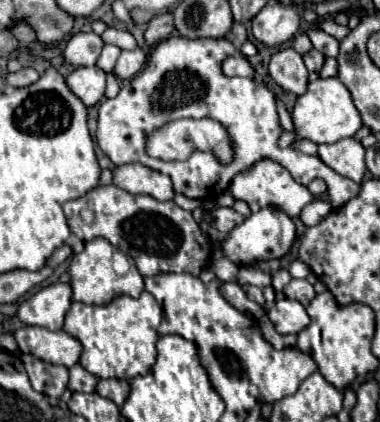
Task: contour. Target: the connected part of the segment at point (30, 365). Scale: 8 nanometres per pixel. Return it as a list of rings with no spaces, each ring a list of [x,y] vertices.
[[[22,354],[22,362],[30,376],[30,382],[36,392],[42,392],[50,398],[60,398],[68,384],[68,368],[56,366],[50,362],[40,362],[40,358],[32,358],[32,354]]]

